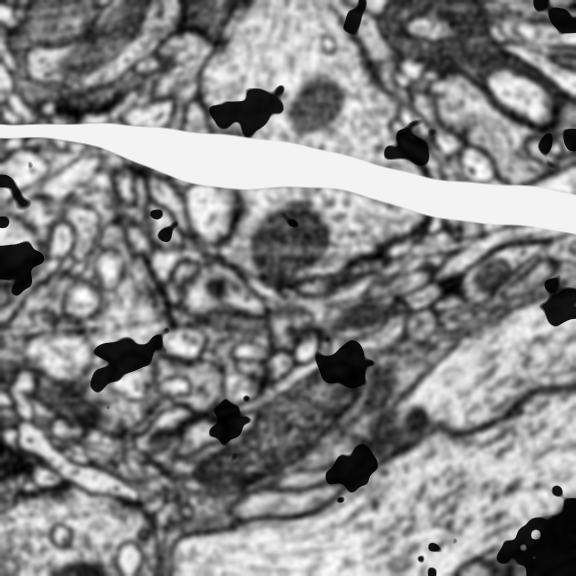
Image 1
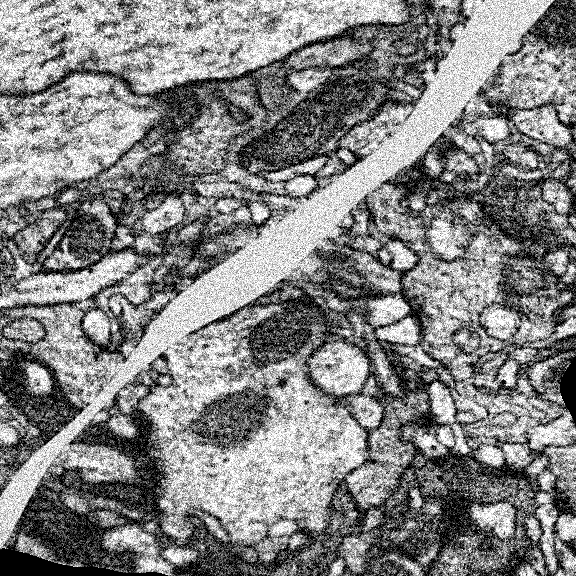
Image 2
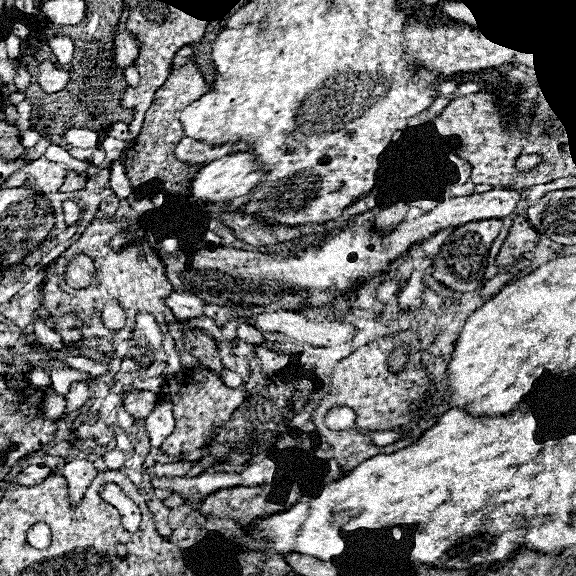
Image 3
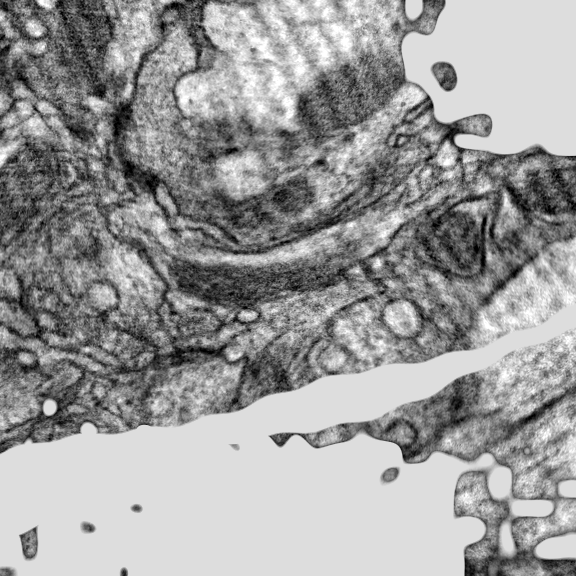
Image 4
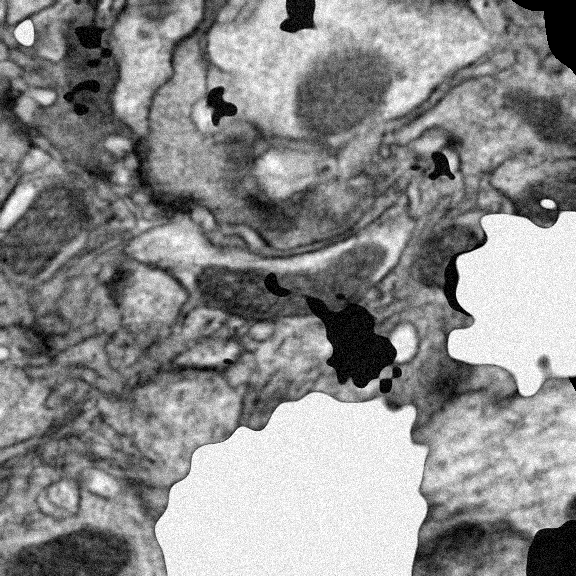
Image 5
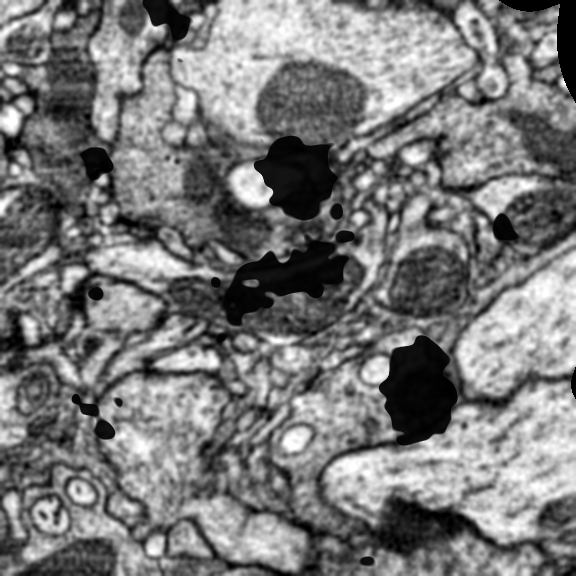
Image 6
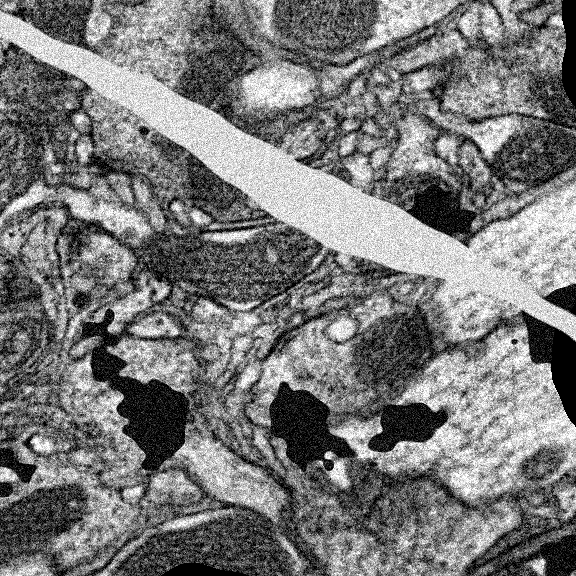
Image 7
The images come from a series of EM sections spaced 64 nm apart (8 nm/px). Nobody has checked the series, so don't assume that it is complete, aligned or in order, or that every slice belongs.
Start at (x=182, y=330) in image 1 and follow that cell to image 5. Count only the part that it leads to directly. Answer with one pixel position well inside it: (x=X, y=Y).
(x=202, y=323)

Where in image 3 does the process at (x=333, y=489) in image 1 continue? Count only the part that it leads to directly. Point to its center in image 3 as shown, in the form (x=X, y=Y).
(x=244, y=503)

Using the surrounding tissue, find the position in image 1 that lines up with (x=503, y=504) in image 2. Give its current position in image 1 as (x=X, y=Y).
(x=46, y=83)

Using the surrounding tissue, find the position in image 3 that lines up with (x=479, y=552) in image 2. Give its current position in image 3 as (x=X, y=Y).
(x=68, y=40)

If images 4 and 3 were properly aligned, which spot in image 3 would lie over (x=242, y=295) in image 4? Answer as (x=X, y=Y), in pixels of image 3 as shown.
(x=242, y=304)

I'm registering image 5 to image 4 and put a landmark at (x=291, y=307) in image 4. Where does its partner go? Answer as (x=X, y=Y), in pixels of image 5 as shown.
(x=307, y=330)

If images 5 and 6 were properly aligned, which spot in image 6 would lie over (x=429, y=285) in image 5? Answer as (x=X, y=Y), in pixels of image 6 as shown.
(x=410, y=309)

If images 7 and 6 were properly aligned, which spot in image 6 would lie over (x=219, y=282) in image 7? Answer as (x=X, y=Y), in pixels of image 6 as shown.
(x=260, y=318)

